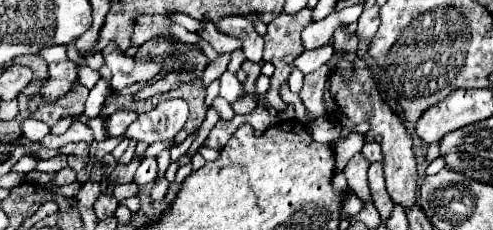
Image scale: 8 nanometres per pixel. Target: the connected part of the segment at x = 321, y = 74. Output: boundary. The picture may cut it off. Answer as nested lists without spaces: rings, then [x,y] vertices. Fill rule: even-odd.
[[[324,64],[320,66],[318,70],[310,72],[304,76],[304,84],[302,84],[302,90],[298,92],[302,104],[314,112],[316,116],[324,116],[326,110],[324,110],[324,100],[322,100],[322,94],[324,94],[324,86],[326,86],[326,80],[330,76],[330,68]]]

